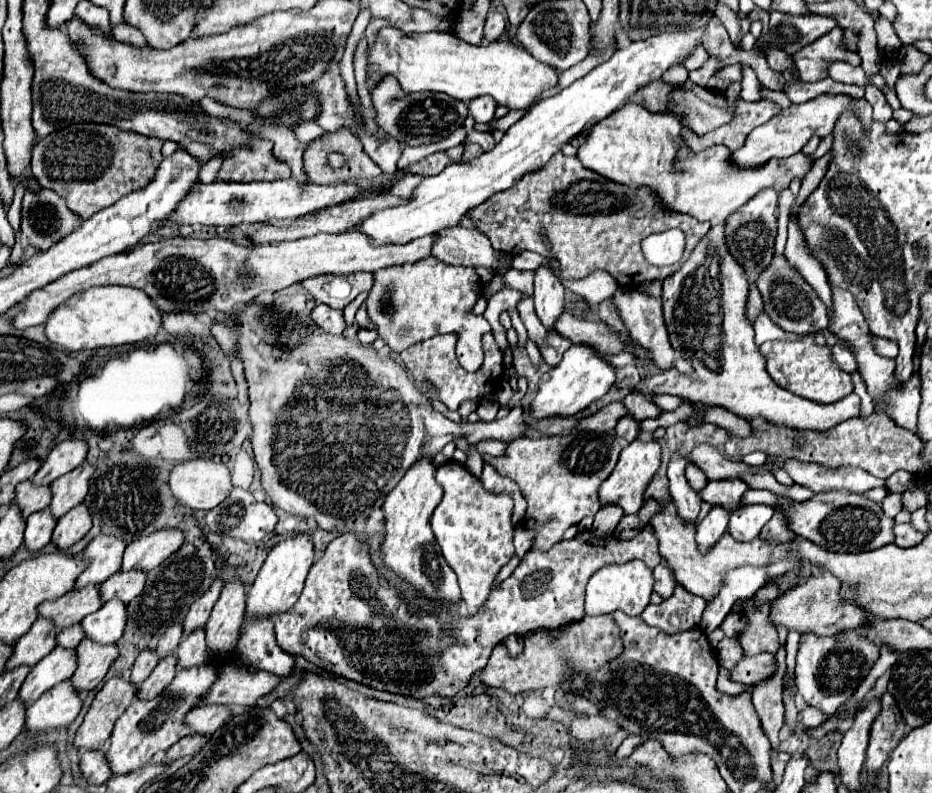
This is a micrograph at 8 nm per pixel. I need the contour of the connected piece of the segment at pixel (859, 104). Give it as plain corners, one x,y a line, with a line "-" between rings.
820,95
820,97
812,99
812,101
802,103
802,105
790,105
788,109
780,111
780,115
772,117
768,123
756,127
748,135
744,147
740,147
740,149
730,153
730,163
734,167
748,167
750,169
750,167
762,167
762,163
768,163
770,159
790,157
794,153
798,153
812,135
818,135
818,137
830,135
838,115
842,111
846,111
846,109
854,111
864,127
870,127
870,123
872,123
872,107
864,99
852,99
848,95

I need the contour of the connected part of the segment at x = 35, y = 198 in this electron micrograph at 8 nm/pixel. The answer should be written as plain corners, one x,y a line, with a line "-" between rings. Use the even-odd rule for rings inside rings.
42,189
38,195
24,193
22,233
36,249
46,251
46,247
52,247
52,243
58,243
58,239
74,231
78,221
78,215
74,215
54,191

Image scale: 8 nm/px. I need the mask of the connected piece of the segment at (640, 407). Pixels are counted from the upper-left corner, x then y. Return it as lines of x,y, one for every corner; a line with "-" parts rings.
632,389
632,391
626,395
624,405
626,405
628,413
630,413
634,419
638,419
638,421
660,415
660,409
658,409
644,393
640,393
640,391
636,391
636,389

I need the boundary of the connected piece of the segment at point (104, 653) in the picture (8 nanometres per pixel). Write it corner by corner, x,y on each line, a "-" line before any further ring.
82,639
76,651
78,651
78,669
72,675
72,683
80,693
92,691
106,677
110,665
118,659
118,647
114,643
100,645
92,639

